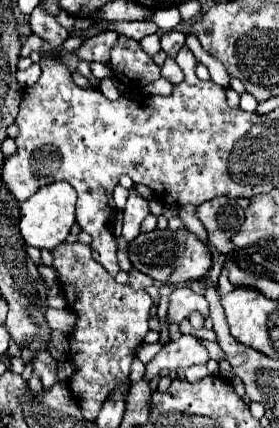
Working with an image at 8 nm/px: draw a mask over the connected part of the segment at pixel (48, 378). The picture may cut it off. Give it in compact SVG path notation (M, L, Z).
M37 350L33 354L33 374L27 386L33 392L41 392L41 388L51 388L57 382L57 362L49 354L49 350Z

